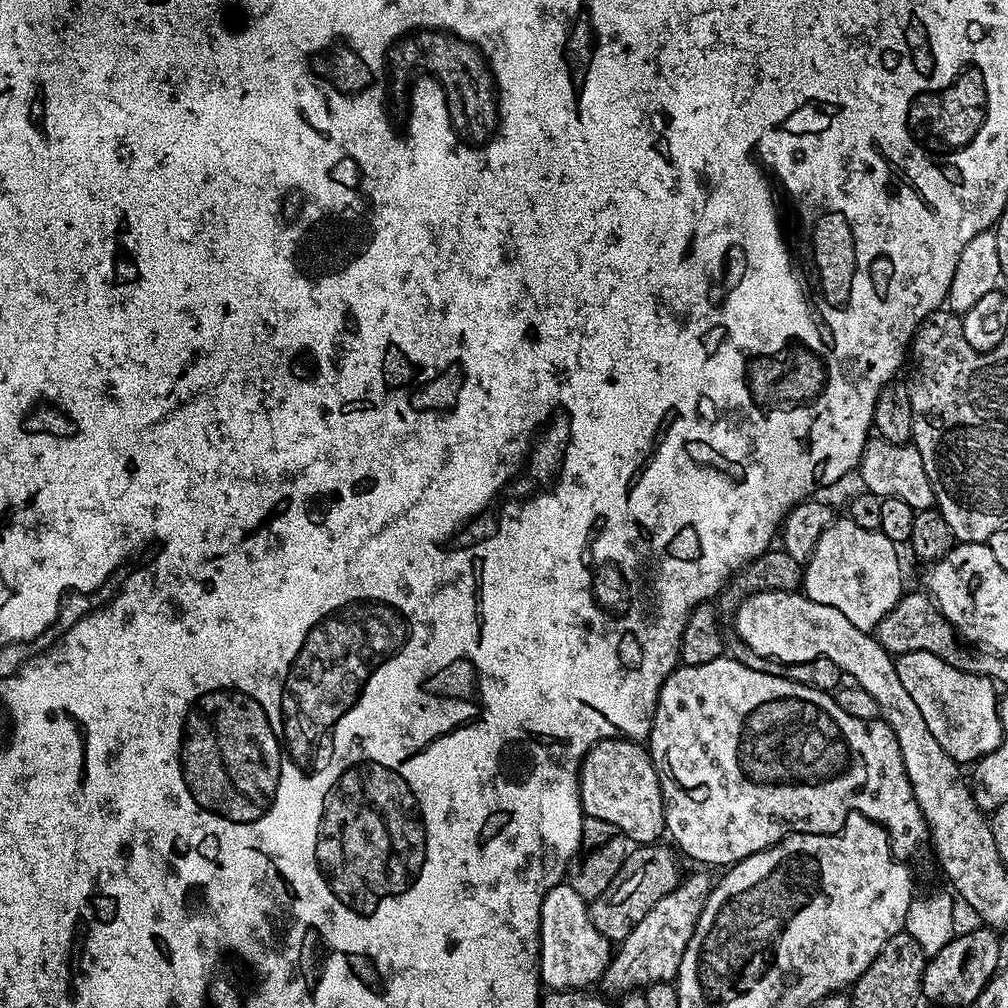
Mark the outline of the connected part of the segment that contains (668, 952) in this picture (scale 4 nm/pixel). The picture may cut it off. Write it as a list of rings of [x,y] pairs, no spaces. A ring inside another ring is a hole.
[[[696,871],[700,872],[694,873],[693,876],[685,875],[681,879],[680,885],[674,890],[670,890],[670,894],[666,894],[666,898],[662,898],[662,902],[655,904],[646,914],[646,918],[642,918],[642,922],[633,926],[630,934],[626,934],[626,938],[619,941],[612,959],[608,962],[608,969],[600,975],[598,988],[601,993],[620,992],[619,994],[627,994],[633,990],[643,990],[649,984],[675,981],[678,970],[682,966],[682,954],[686,954],[686,946],[694,934],[694,926],[706,906],[714,883],[713,877],[710,878],[704,873],[707,871]]]

